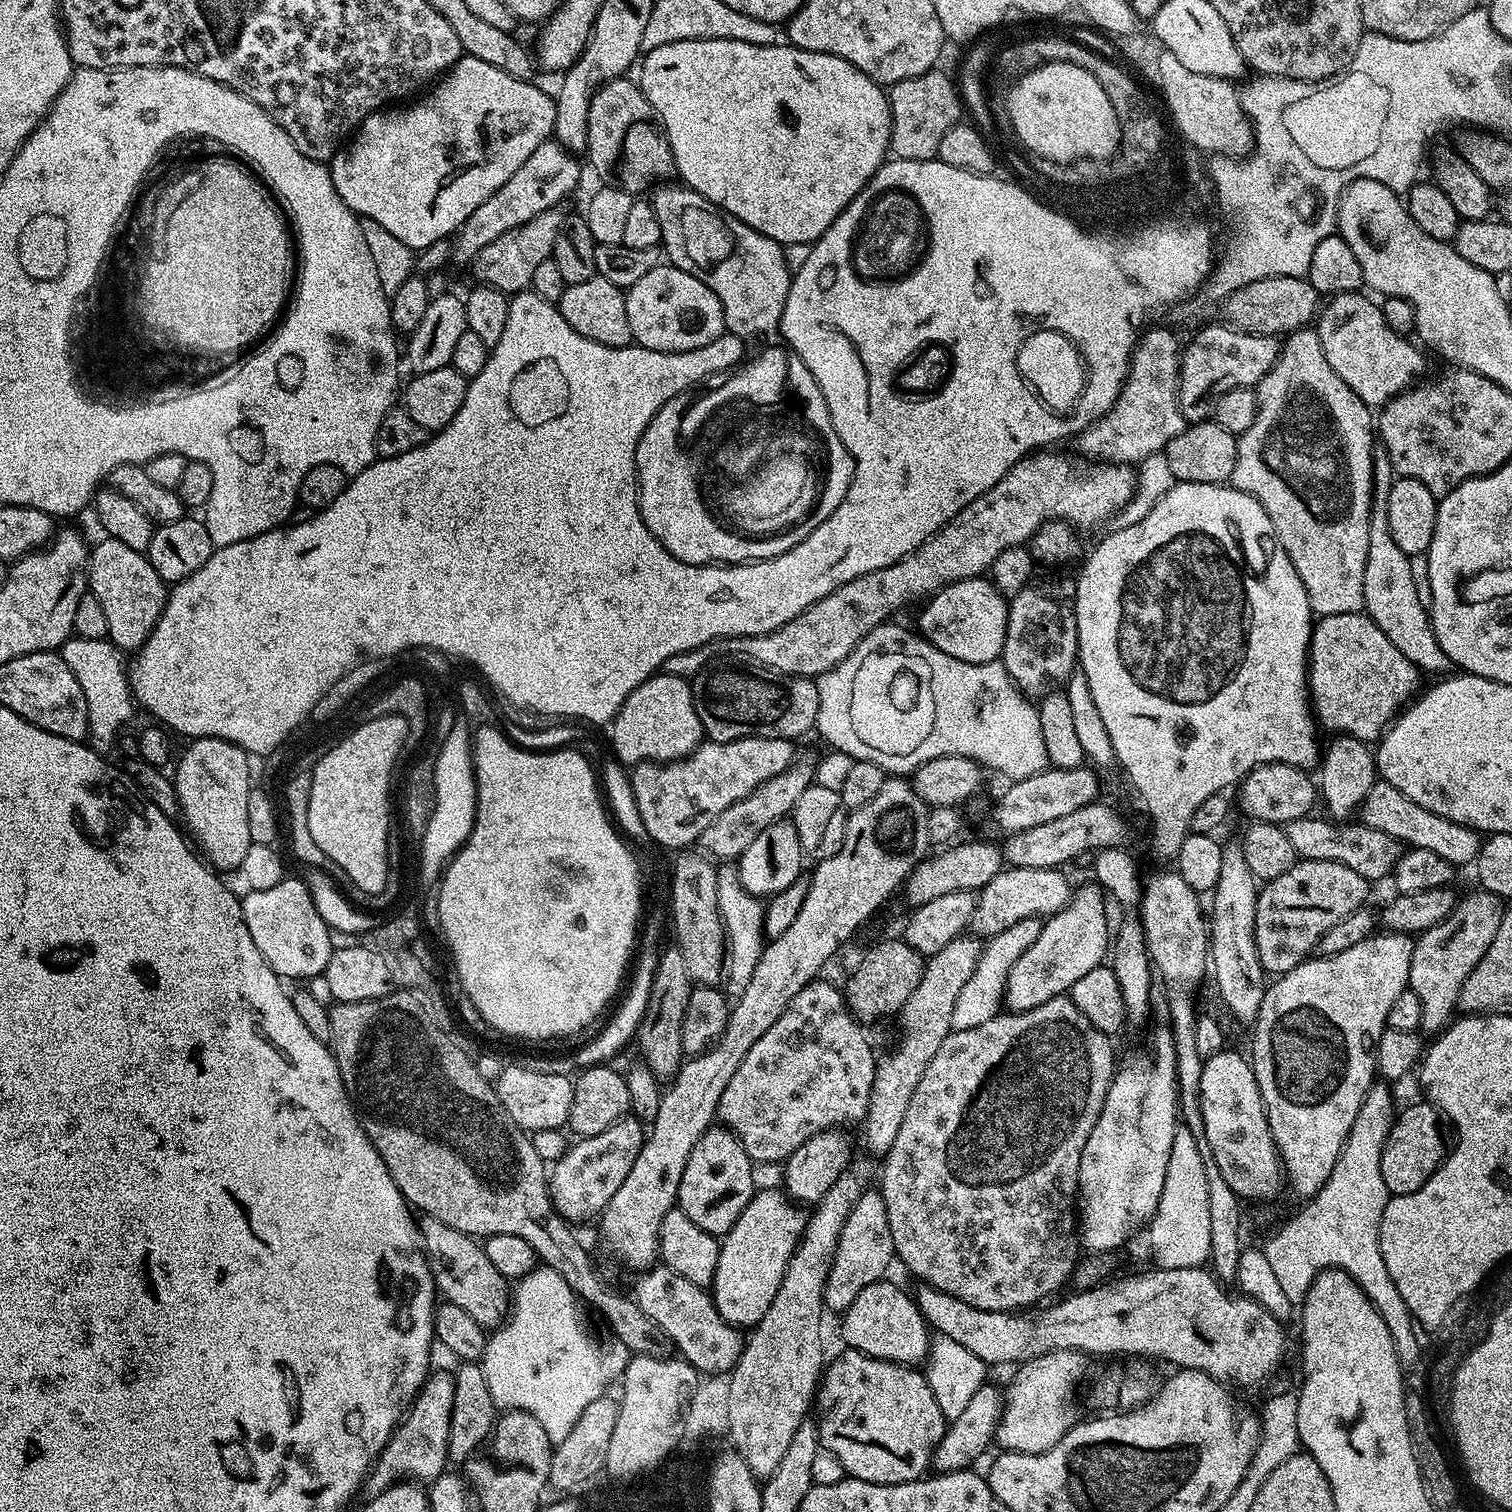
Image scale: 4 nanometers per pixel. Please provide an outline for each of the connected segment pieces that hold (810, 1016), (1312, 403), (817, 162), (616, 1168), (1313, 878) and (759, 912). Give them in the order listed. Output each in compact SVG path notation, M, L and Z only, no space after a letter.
M824 978L813 980L802 990L798 990L798 994L794 994L794 998L790 1002L790 1006L786 1006L782 1018L778 1018L778 1022L774 1022L774 1026L770 1026L770 1030L766 1030L766 1034L762 1034L762 1038L758 1038L758 1042L754 1042L754 1046L750 1046L746 1058L742 1058L742 1066L738 1066L738 1070L734 1070L734 1078L730 1078L726 1090L722 1090L722 1098L716 1107L719 1123L735 1134L738 1142L742 1142L746 1154L757 1165L776 1163L779 1165L787 1160L790 1154L794 1154L794 1150L798 1150L798 1146L802 1146L802 1142L806 1142L806 1138L819 1132L848 1126L844 1124L859 1125L870 1106L870 1090L874 1086L874 1074L878 1059L877 1053L872 1053L872 1044L868 1041L868 1036L864 1031L866 1031L865 1025L857 1021L849 1012L843 991L839 987L836 989L834 985L827 984Z
M1311 327L1300 328L1297 332L1291 333L1291 335L1283 341L1280 349L1280 356L1276 359L1276 364L1261 378L1260 383L1255 385L1254 391L1256 394L1256 417L1250 426L1250 430L1243 432L1236 441L1236 461L1234 462L1234 474L1230 481L1231 487L1242 490L1246 494L1250 494L1258 503L1260 503L1262 510L1266 510L1266 514L1270 514L1270 522L1274 522L1276 536L1280 539L1280 544L1286 550L1286 554L1290 558L1294 570L1298 570L1298 578L1302 578L1302 586L1306 586L1306 594L1310 598L1310 606L1317 617L1329 616L1330 614L1354 614L1355 612L1364 612L1362 574L1366 574L1366 546L1370 546L1370 518L1372 517L1372 449L1374 447L1373 409L1369 407L1369 405L1364 404L1362 398L1358 398L1358 394L1354 394L1354 390L1350 390L1350 386L1346 386L1346 382L1342 382L1342 378L1338 378L1338 374L1334 374L1333 368L1330 367L1330 362L1326 362L1326 354L1322 354L1320 335Z
M683 40L644 52L639 68L639 86L664 126L679 179L781 246L817 240L889 155L892 111L887 91L837 56L793 48L787 42L754 46L733 40Z
M625 1114L618 1122L614 1122L614 1126L606 1126L602 1134L577 1139L565 1156L550 1168L548 1193L552 1196L552 1204L558 1215L569 1222L599 1217L610 1198L614 1198L618 1186L622 1186L626 1174L630 1174L630 1169L634 1167L645 1135L645 1125L635 1116Z
M1301 859L1286 874L1267 881L1259 889L1256 897L1256 945L1258 958L1265 973L1283 974L1294 970L1302 961L1309 959L1316 952L1316 943L1334 926L1334 922L1346 918L1354 910L1365 907L1370 881L1361 874L1350 870L1349 866L1336 861L1310 861Z
M724 866L717 871L716 889L720 919L724 921L726 933L726 992L729 997L735 998L742 994L742 990L746 990L746 982L750 982L750 974L754 974L754 966L758 966L758 958L764 951L765 905L761 897L752 896L743 888L740 873L732 866Z

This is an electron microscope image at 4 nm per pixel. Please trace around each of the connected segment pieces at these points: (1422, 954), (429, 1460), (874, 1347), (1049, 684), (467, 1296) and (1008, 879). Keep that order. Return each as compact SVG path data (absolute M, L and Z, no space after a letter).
M1475 891L1469 896L1461 895L1445 920L1415 937L1408 987L1414 990L1414 994L1418 994L1418 999L1422 1002L1421 1033L1436 1034L1448 1027L1460 1003L1466 978L1474 966L1482 962L1482 954L1486 954L1490 942L1494 942L1494 934L1498 934L1502 915L1500 897L1493 892Z
M433 1371L420 1388L416 1399L412 1401L404 1419L396 1425L392 1431L392 1437L388 1440L388 1445L380 1451L380 1457L376 1459L372 1469L362 1481L362 1492L365 1497L371 1498L377 1492L384 1492L394 1484L401 1482L415 1482L420 1486L431 1485L432 1481L439 1478L449 1467L448 1442L450 1440L450 1418L454 1410L454 1390L456 1389L456 1377L451 1371Z
M885 1278L866 1286L866 1290L862 1290L862 1294L858 1294L854 1302L850 1302L850 1306L842 1314L841 1320L844 1321L840 1324L840 1336L848 1343L845 1345L851 1351L864 1352L868 1356L879 1360L889 1360L895 1364L916 1366L919 1365L919 1360L920 1363L927 1361L930 1351L930 1329L915 1299L909 1293L907 1296L898 1285L891 1284L890 1280Z
M1046 570L1033 575L1032 580L1009 601L1006 642L1003 643L1001 663L1017 688L1029 698L1043 697L1053 686L1065 683L1074 671L1077 650L1076 582L1058 570Z
M425 1215L419 1217L418 1235L437 1293L447 1303L462 1306L462 1310L466 1310L466 1314L470 1314L470 1318L484 1329L499 1328L510 1312L510 1284L502 1274L498 1274L498 1270L494 1270L494 1262L486 1258L483 1243L446 1226L446 1222L438 1222L438 1218Z
M1005 867L990 882L986 882L984 888L979 889L976 896L976 909L972 915L971 931L980 938L991 938L1002 934L1002 930L1010 930L1023 920L1035 920L1037 918L1047 918L1053 916L1058 910L1062 910L1068 905L1068 899L1072 897L1073 885L1068 885L1068 880L1063 876L1063 871L1054 868L1014 868Z

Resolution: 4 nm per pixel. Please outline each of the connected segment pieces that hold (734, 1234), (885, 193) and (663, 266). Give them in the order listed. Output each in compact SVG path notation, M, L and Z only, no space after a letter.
M779 1187L757 1191L751 1202L742 1210L738 1222L729 1230L720 1245L718 1254L718 1270L710 1285L712 1303L718 1314L727 1324L733 1324L741 1330L751 1330L758 1322L762 1322L762 1314L770 1310L770 1302L774 1302L774 1294L778 1294L778 1286L782 1286L782 1278L788 1269L790 1258L796 1249L796 1243L804 1235L806 1216L801 1205L788 1199Z
M892 184L892 188L880 188L880 192L868 196L866 210L868 215L860 231L856 236L848 236L848 248L844 248L848 272L852 272L856 284L864 284L864 288L892 288L892 284L912 280L912 276L928 264L928 256L932 256L934 238L924 216L924 200L914 198L910 190L900 189L900 184Z
M662 262L650 274L645 274L639 282L627 289L626 318L630 318L632 339L639 347L659 352L685 352L698 350L706 342L724 335L724 311L718 294L706 286L694 274L675 268L670 262Z

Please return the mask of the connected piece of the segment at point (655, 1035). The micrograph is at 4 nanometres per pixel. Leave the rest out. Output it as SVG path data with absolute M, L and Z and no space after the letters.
M675 946L661 951L654 971L650 989L650 1000L646 1005L645 1016L641 1020L638 1043L643 1063L657 1078L671 1078L680 1069L686 1054L682 1050L682 1014L686 1012L686 1002L694 985L688 977L686 962L682 962L682 950Z

